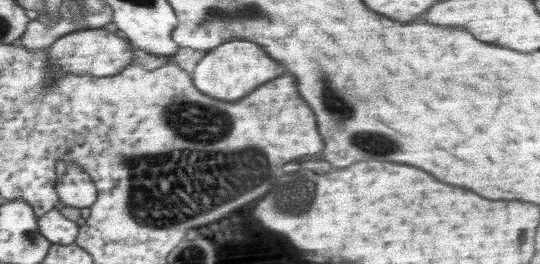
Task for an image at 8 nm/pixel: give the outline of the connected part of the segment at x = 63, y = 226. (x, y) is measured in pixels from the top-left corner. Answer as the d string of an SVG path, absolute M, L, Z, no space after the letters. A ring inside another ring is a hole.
M59 207L39 217L37 225L39 227L38 231L49 242L62 245L73 244L80 229L75 221L65 218L60 213Z

